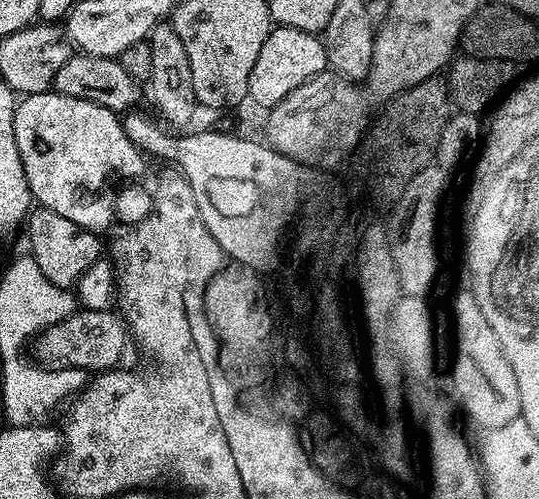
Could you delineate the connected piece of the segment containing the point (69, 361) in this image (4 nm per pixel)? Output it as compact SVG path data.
M77 308L68 317L54 323L35 338L35 360L49 367L80 369L83 371L107 371L121 364L120 356L130 344L126 326L115 312L108 309L90 310Z

